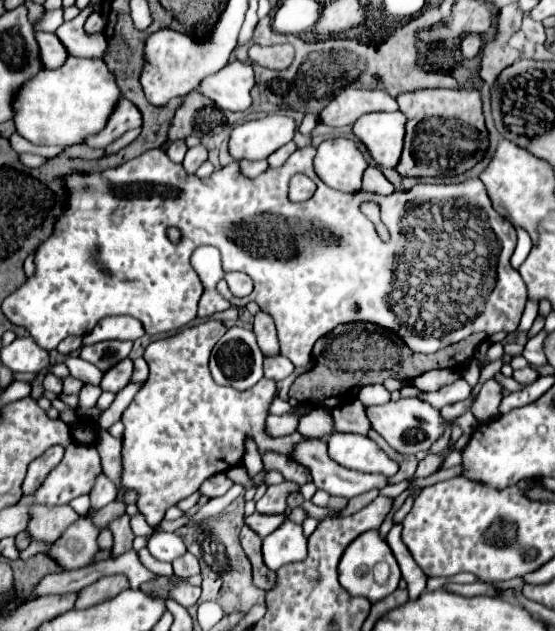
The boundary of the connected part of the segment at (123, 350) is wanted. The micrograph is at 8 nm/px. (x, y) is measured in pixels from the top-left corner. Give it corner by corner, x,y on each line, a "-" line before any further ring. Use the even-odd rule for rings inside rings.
101,341
89,347
81,347
81,355
85,361
99,367
103,373
109,371
113,365
129,357
133,341

